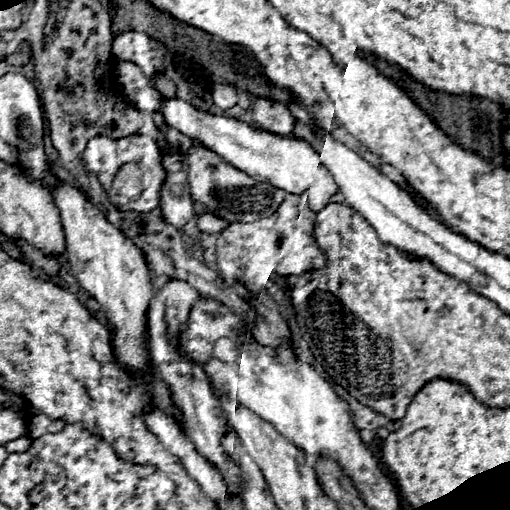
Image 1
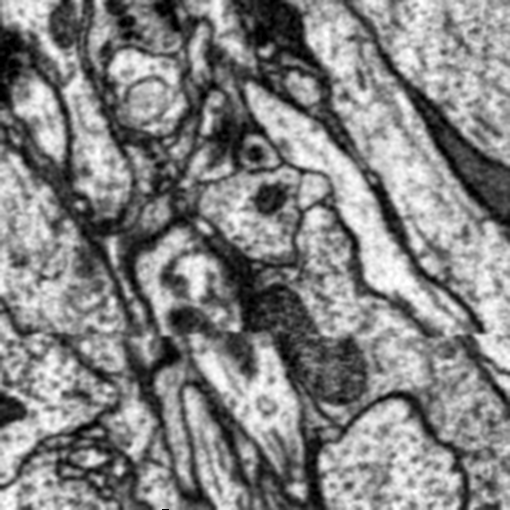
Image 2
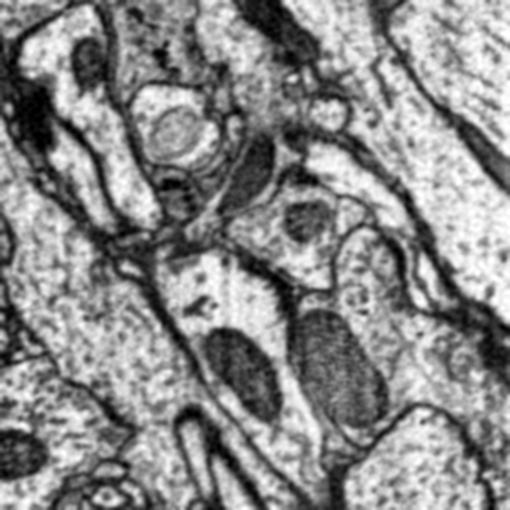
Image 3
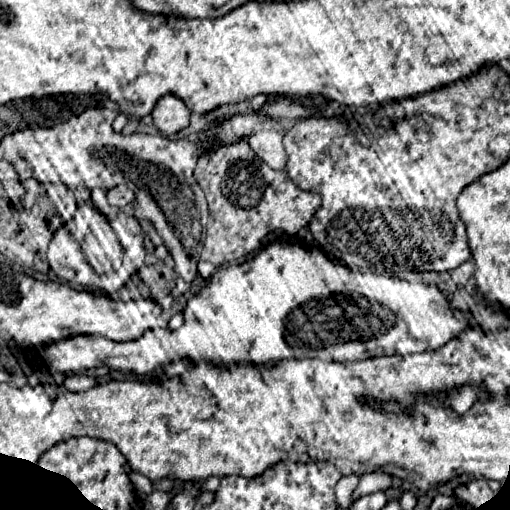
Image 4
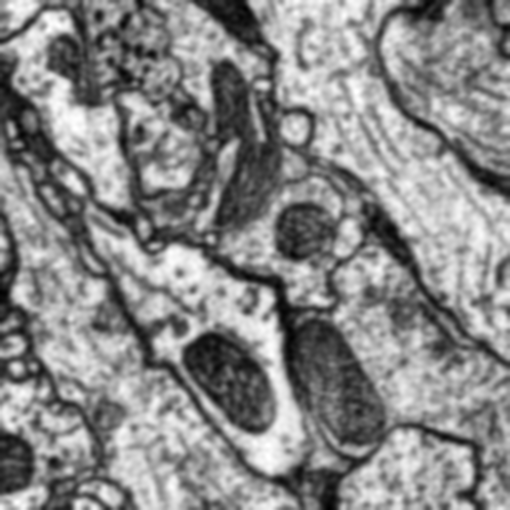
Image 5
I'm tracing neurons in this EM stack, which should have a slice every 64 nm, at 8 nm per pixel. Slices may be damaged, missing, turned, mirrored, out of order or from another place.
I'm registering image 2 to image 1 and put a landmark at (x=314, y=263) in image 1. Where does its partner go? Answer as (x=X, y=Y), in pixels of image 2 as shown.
(x=282, y=256)

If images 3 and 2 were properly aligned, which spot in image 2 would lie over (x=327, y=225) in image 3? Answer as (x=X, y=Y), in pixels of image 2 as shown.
(x=291, y=202)

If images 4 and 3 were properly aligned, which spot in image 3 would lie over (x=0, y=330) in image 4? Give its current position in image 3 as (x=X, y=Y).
(x=51, y=92)

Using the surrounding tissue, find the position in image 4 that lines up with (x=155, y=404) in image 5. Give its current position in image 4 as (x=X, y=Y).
(x=314, y=399)

